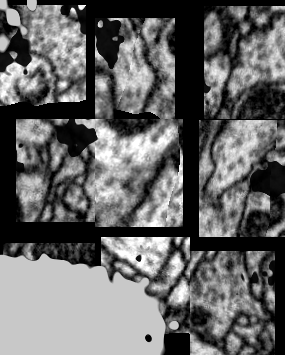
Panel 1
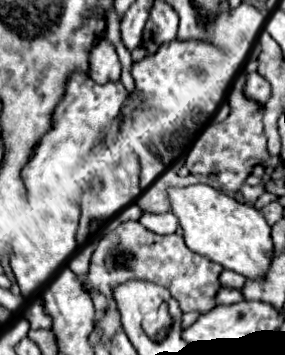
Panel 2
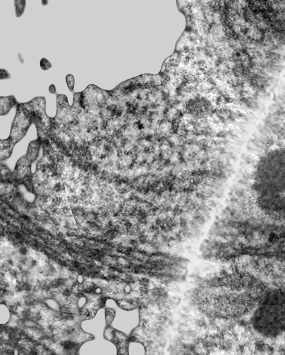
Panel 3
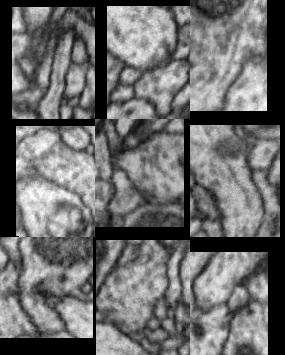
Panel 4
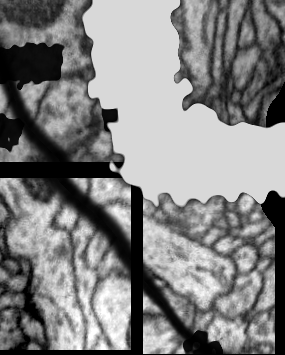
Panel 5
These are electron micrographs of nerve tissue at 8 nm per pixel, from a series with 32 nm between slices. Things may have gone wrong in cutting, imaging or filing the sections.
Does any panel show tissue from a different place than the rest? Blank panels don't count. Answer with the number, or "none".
3

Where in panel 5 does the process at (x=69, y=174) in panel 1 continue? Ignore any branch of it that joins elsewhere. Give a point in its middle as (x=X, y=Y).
(x=245, y=61)

